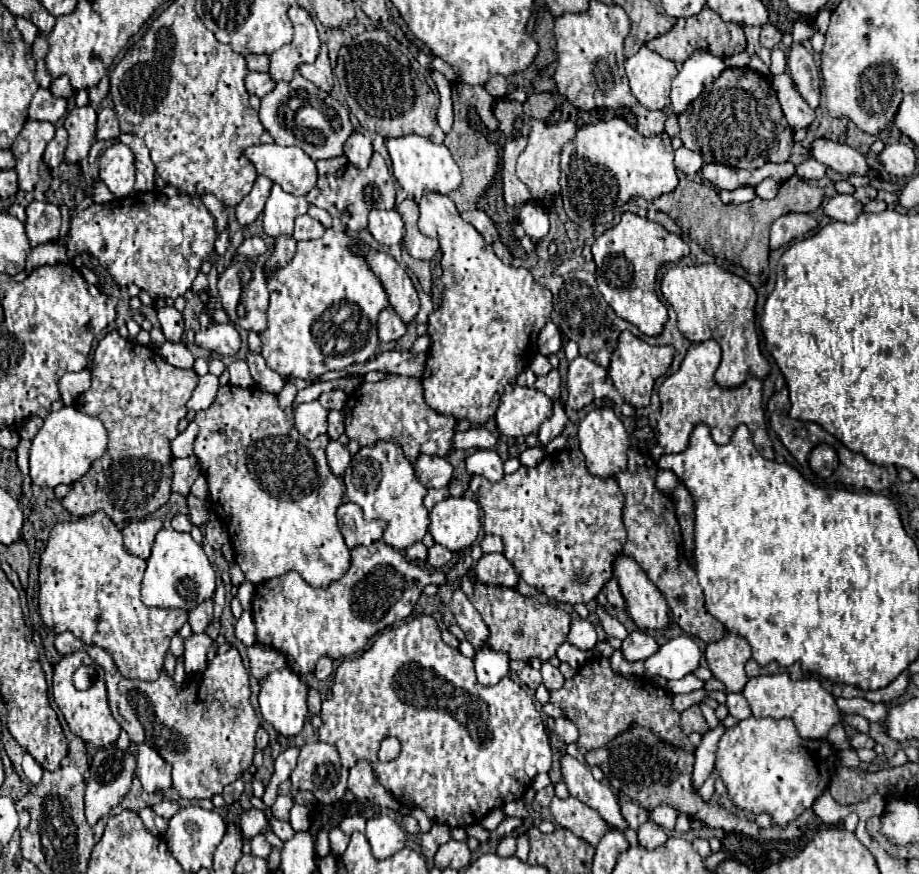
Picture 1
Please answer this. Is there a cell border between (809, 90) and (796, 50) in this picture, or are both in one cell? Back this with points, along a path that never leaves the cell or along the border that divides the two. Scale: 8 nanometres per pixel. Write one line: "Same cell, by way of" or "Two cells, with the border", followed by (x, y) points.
Same cell, by way of (796, 64)

